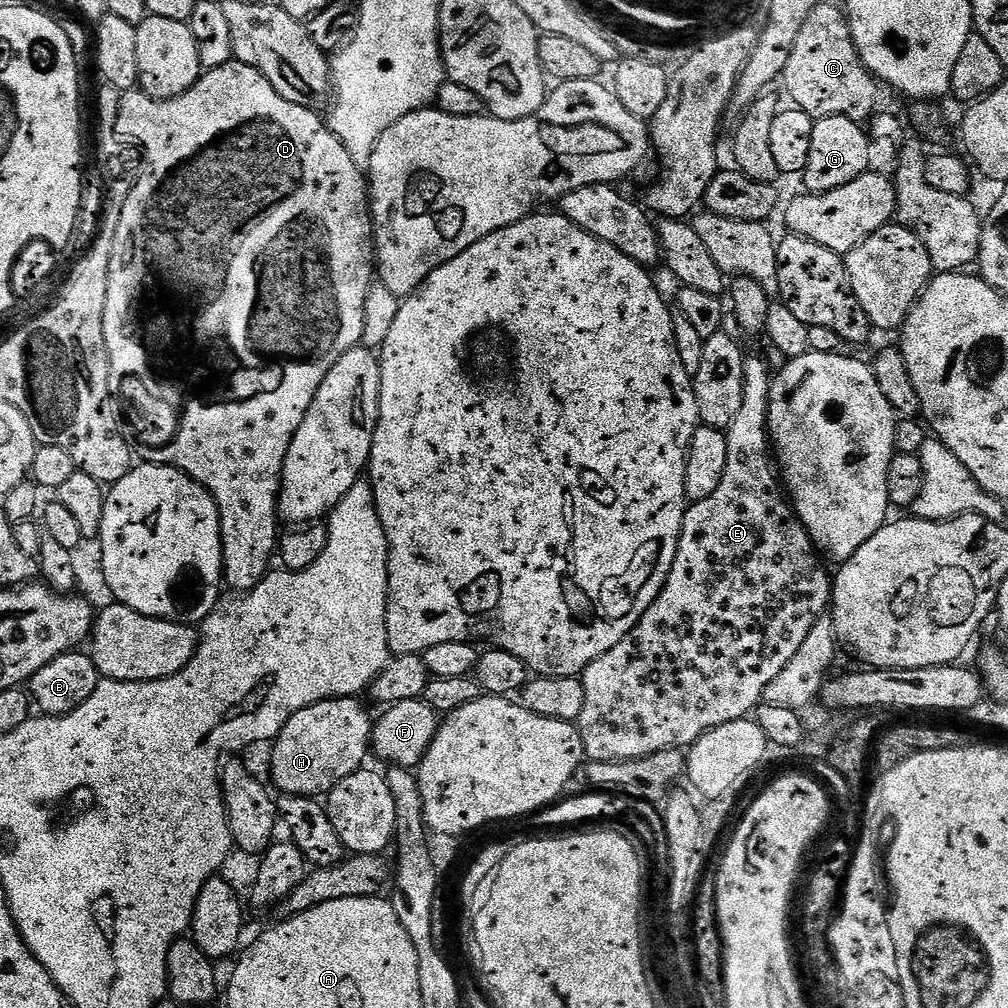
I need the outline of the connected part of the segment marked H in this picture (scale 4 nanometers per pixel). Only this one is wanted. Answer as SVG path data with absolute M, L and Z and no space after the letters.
M337 698L335 700L323 700L317 704L311 704L309 708L303 708L298 710L298 714L294 714L286 722L286 726L280 731L279 736L275 737L274 743L271 745L272 748L272 780L281 789L281 793L290 796L304 796L307 798L320 798L325 794L331 792L332 787L338 782L342 782L350 774L361 771L365 767L364 759L370 756L370 741L373 739L373 717L368 717L368 712L364 708L360 708L359 699L356 698Z

